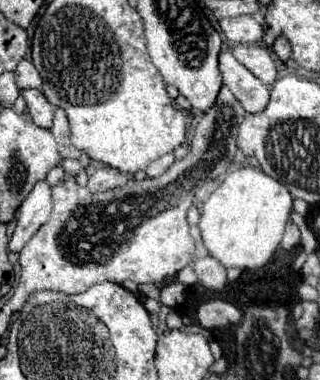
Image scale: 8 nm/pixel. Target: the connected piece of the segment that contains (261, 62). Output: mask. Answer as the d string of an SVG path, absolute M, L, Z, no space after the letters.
M221 24L220 32L223 39L220 54L221 52L225 52L225 50L229 50L259 80L263 80L265 84L273 84L273 80L277 76L277 68L275 68L275 62L273 62L273 58L271 58L271 54L269 54L267 48L263 48L259 44L233 44L233 42L229 42L229 38L221 30Z

